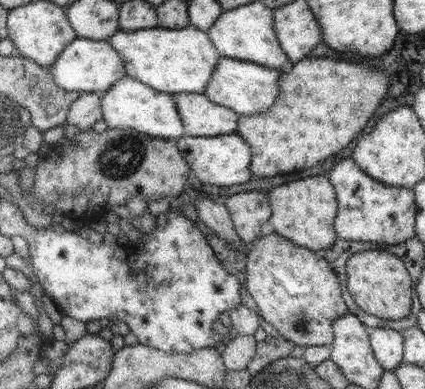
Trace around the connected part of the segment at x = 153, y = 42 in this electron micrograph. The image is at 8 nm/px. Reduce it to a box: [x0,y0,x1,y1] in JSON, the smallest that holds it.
[107,25,222,93]

